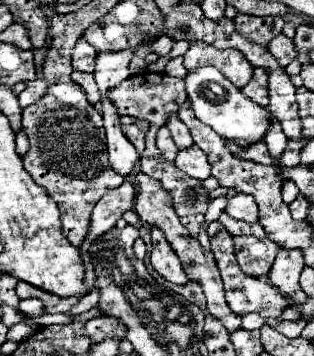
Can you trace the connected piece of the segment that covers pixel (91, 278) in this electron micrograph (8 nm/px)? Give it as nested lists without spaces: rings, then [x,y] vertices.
[[[125,181],[123,185],[107,191],[95,205],[93,213],[91,213],[91,223],[89,223],[89,233],[83,239],[83,245],[79,247],[83,265],[85,265],[85,285],[87,289],[93,289],[95,283],[95,267],[93,261],[89,257],[89,247],[103,235],[107,233],[111,227],[115,227],[117,219],[121,219],[121,215],[127,209],[133,209],[135,205],[135,187],[133,183]]]

